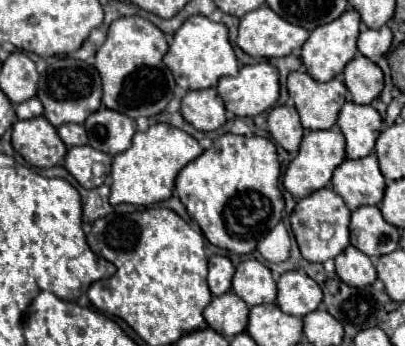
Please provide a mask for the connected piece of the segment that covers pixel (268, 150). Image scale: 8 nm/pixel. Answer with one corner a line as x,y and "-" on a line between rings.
225,133
179,171
175,191
209,243
245,255
251,253
257,241
283,217
285,201
277,187
279,175
277,151
269,139

